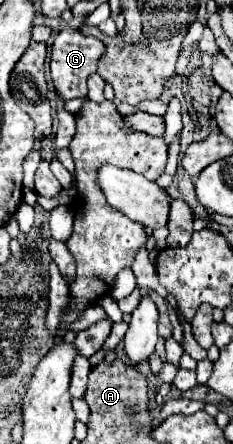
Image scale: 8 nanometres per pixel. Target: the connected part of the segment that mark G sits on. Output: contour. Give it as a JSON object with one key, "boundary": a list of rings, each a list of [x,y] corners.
{"boundary":[[[66,28],[66,30],[58,32],[51,50],[50,76],[54,80],[56,90],[60,92],[60,96],[64,100],[82,98],[88,94],[86,80],[96,72],[96,64],[102,58],[104,50],[106,50],[106,46],[102,40],[92,38],[92,36],[82,36],[78,30]]]}

